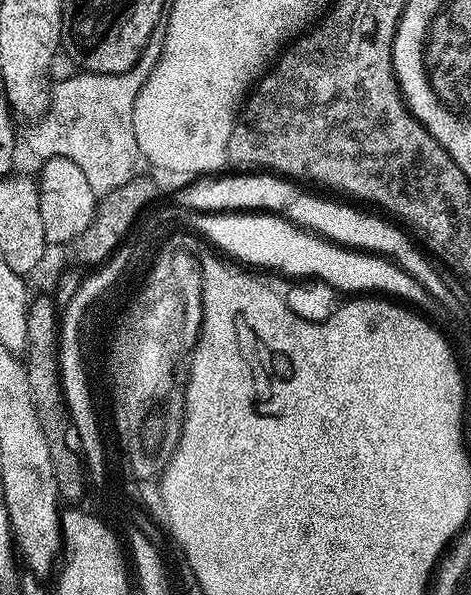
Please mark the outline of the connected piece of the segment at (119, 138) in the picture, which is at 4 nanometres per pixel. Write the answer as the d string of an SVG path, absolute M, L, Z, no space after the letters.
M158 29L144 46L139 61L126 73L117 75L89 71L77 73L75 61L66 53L58 53L52 62L50 75L53 80L64 80L51 88L50 106L39 121L31 124L32 132L28 135L28 143L37 160L52 159L57 155L74 161L74 165L86 173L86 181L90 181L92 190L100 197L137 178L139 171L136 170L142 164L142 156L134 137L132 110L148 74L160 60L163 48L164 33Z

